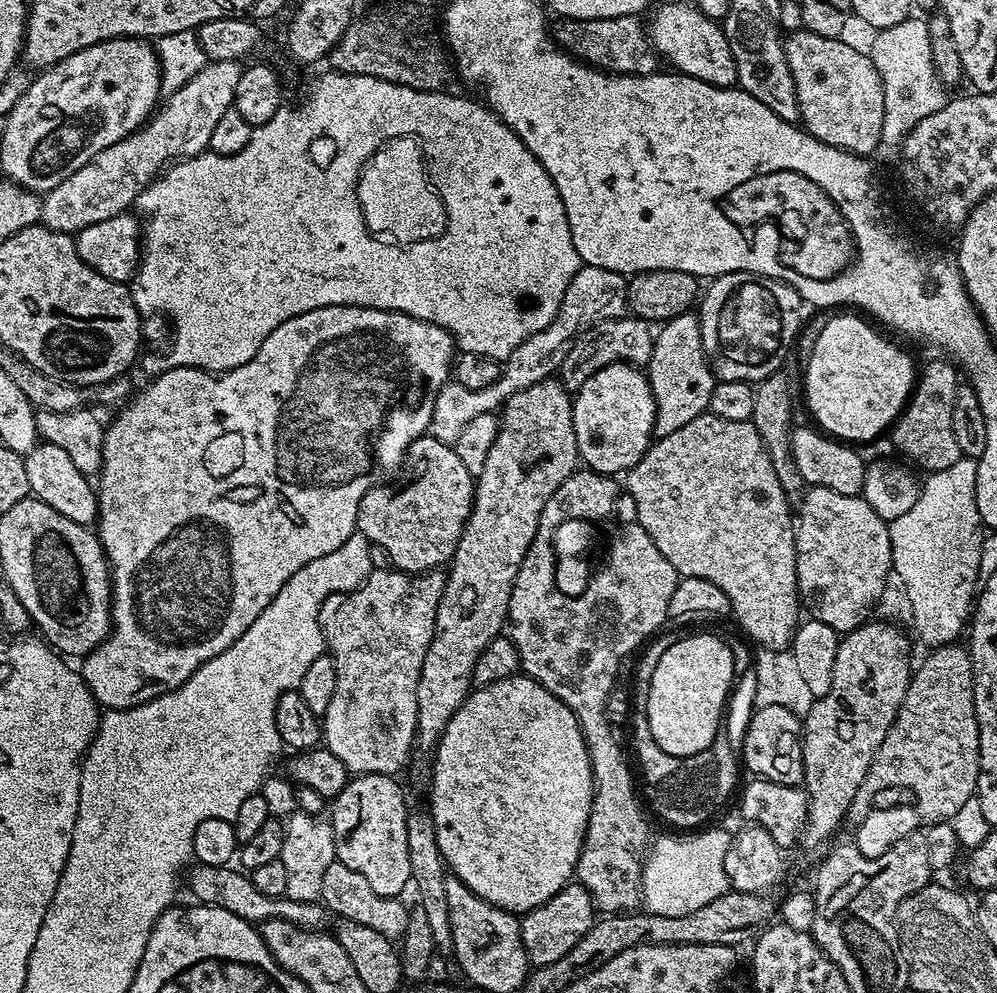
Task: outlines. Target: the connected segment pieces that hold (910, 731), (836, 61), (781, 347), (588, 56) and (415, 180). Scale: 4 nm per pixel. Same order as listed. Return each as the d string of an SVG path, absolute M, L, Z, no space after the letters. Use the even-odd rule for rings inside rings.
M959 643L947 644L941 648L933 648L927 653L921 664L912 673L912 680L906 690L906 698L882 742L872 759L870 770L866 778L862 778L862 786L858 786L858 794L854 794L854 802L848 811L847 823L852 824L852 836L855 846L864 856L881 856L890 846L894 846L902 838L906 838L912 832L919 832L932 824L946 824L952 821L954 814L966 806L966 802L973 799L976 794L976 783L980 773L980 731L978 730L978 718L974 706L974 678L972 677L972 657L968 654L967 647Z
M792 30L783 37L784 53L786 62L790 66L790 74L794 74L794 90L798 90L798 106L800 107L800 120L805 132L809 132L814 138L826 142L835 148L841 148L847 152L854 153L855 156L871 157L872 151L882 144L882 114L884 113L884 91L882 90L882 78L874 66L871 55L867 51L859 52L852 44L847 44L847 39L834 36L823 36L814 34L807 30Z
M731 272L725 276L715 277L712 284L703 289L698 301L698 319L702 346L708 355L708 365L717 381L747 380L759 382L781 371L788 356L788 347L796 340L800 332L800 295L783 280L775 280L769 276L756 276L753 272Z
M636 16L598 18L597 20L565 20L555 25L554 40L561 49L567 50L577 60L602 68L605 72L619 72L621 76L648 76L657 71L657 53L650 43L649 33L639 24Z
M411 136L388 141L364 163L360 180L356 183L356 197L360 200L368 230L401 246L411 246L420 240L433 240L444 235L448 229L444 203L428 178L419 143Z

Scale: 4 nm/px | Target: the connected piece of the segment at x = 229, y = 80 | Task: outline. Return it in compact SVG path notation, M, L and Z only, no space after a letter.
M208 60L186 86L171 93L168 101L165 99L153 111L147 123L114 146L94 154L82 170L74 170L70 178L43 193L40 220L44 227L75 234L86 226L94 226L94 222L106 222L106 218L129 211L145 186L152 183L167 165L198 156L207 149L214 125L232 107L234 90L238 90L243 73L239 60Z

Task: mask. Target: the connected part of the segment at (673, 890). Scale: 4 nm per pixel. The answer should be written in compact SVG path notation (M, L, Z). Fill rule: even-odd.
M705 827L687 834L660 836L651 841L644 858L644 873L640 894L645 909L654 914L690 914L706 902L714 902L722 893L729 891L726 878L726 850L732 836L724 828Z

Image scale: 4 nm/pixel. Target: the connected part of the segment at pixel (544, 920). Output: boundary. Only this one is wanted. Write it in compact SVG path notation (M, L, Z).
M569 882L558 894L554 894L554 898L550 898L550 902L523 913L520 933L522 934L522 946L528 955L529 965L541 968L550 962L558 962L558 958L563 958L577 942L582 942L582 938L586 938L586 934L592 929L597 919L598 909L592 903L592 896L578 882Z

